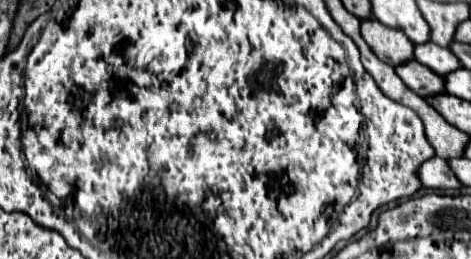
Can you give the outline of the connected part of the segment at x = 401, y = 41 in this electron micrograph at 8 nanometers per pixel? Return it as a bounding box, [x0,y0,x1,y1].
[361,20,415,68]

